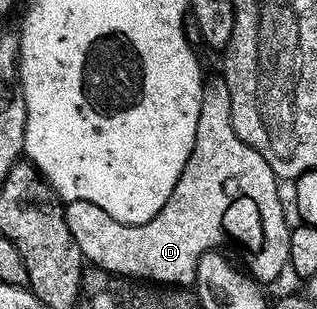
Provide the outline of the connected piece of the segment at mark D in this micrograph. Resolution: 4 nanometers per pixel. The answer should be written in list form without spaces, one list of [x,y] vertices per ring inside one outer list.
[[[221,76],[208,77],[193,152],[169,200],[165,200],[165,208],[145,224],[126,226],[113,220],[105,208],[97,208],[89,200],[77,200],[66,203],[65,220],[73,240],[77,240],[77,248],[81,248],[91,266],[147,284],[187,288],[195,281],[202,254],[219,246],[227,213],[235,206],[235,234],[251,253],[246,269],[255,282],[264,284],[277,281],[289,266],[291,226],[283,211],[279,186],[280,179],[265,164],[261,152],[246,146],[234,134],[226,81]]]

